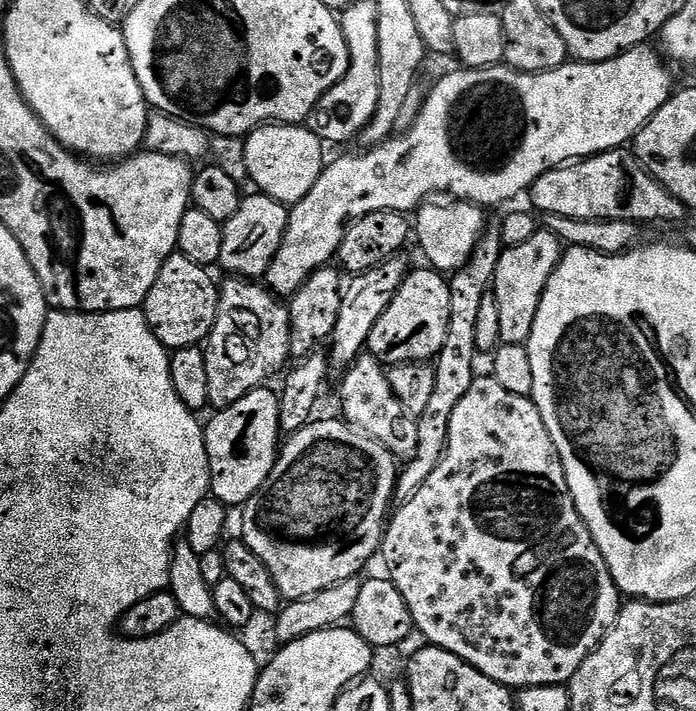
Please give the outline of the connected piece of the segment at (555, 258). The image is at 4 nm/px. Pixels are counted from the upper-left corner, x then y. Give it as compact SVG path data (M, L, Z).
M537 230L530 242L522 242L522 246L504 248L501 251L494 281L500 344L527 345L534 318L538 314L538 302L552 277L552 271L560 265L561 255L562 241L553 232L543 230Z

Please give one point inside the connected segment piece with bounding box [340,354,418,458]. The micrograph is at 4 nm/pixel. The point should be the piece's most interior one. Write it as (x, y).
(369, 404)

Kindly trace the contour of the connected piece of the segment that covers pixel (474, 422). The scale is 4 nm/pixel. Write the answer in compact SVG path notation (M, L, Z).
M490 374L477 375L470 390L466 390L462 402L454 406L448 445L442 462L438 462L438 470L434 470L434 474L426 478L422 490L418 490L418 494L414 494L410 502L399 505L391 513L384 529L383 556L384 564L388 567L387 579L398 586L398 594L406 598L415 631L426 634L431 647L441 648L462 658L470 666L486 674L486 678L513 690L551 684L567 685L582 662L586 662L588 655L604 641L604 635L616 623L616 615L622 607L622 593L606 566L606 558L602 558L586 522L574 506L560 455L550 438L550 430L546 430L546 422L542 422L542 414L538 414L538 406L527 396L510 394L510 390L506 390Z

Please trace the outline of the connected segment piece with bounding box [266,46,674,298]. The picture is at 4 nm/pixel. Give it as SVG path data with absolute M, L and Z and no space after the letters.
M641 46L632 48L629 52L621 52L614 60L603 60L597 64L587 62L569 62L563 64L560 68L555 68L549 72L539 72L530 74L529 72L516 72L507 66L497 66L494 68L464 68L460 72L452 72L449 76L444 76L424 97L424 104L421 106L420 113L417 116L416 124L408 133L404 135L393 135L378 144L369 147L367 150L360 150L357 156L340 156L336 161L325 163L322 174L318 182L314 182L314 187L310 189L310 194L302 198L294 205L291 205L288 214L288 225L286 234L278 246L278 254L270 262L266 273L266 284L271 291L275 292L281 298L290 298L310 278L312 272L318 271L319 268L331 265L334 257L339 253L340 243L344 237L346 225L353 218L369 216L375 212L399 212L401 214L415 213L421 204L425 203L435 192L449 192L449 197L455 198L460 202L467 202L477 206L489 206L488 204L504 204L507 200L512 200L515 196L520 196L529 191L532 183L538 179L543 172L548 172L551 168L563 168L565 164L570 164L578 160L585 160L587 156L598 156L602 152L610 152L614 148L624 148L628 143L635 141L636 135L646 126L654 114L667 102L673 94L674 85L672 85L672 72L667 68L669 65L662 59L661 53L656 52L652 46Z

